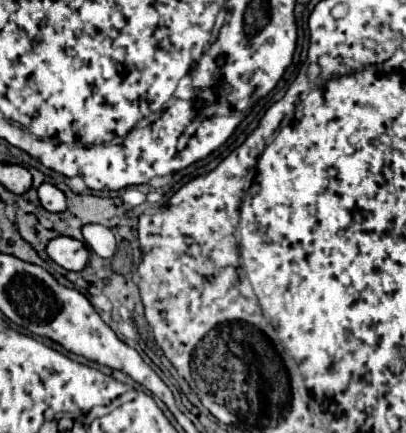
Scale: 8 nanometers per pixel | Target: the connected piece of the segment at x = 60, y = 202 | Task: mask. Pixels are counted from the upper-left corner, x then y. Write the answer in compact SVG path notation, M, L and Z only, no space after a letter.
M43 183L39 187L39 201L47 211L53 211L53 213L61 213L61 211L67 209L65 193L51 183Z

